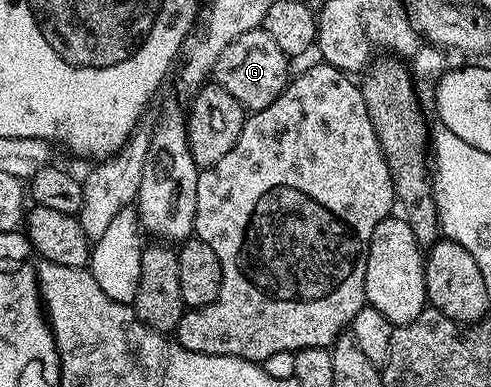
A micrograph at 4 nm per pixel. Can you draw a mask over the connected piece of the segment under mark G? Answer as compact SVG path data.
M264 28L252 30L243 32L243 36L231 40L231 44L223 48L219 60L215 60L211 78L214 83L229 92L246 112L262 110L289 85L291 81L289 62L291 62L290 55L285 54L283 48L279 48L279 44L271 40L271 36L267 36Z

